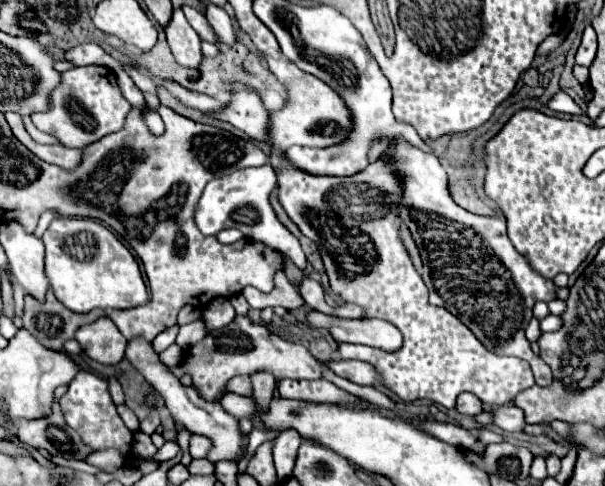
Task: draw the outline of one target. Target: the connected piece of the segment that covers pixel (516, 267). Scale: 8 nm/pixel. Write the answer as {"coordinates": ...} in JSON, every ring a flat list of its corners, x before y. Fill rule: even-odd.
{"coordinates":[[399,135,381,137,371,145,369,163,385,157,397,173,403,195,399,219,405,221,423,259,423,281,429,289,429,303,445,307,493,353,527,361,537,385,547,387,554,380,549,365,531,351,525,329,531,321,535,301,555,299,555,283,539,275,529,261,513,247,505,231,505,215,481,217,457,207,447,193,447,173,439,159,413,147],[479,243,483,243,479,247]]}

